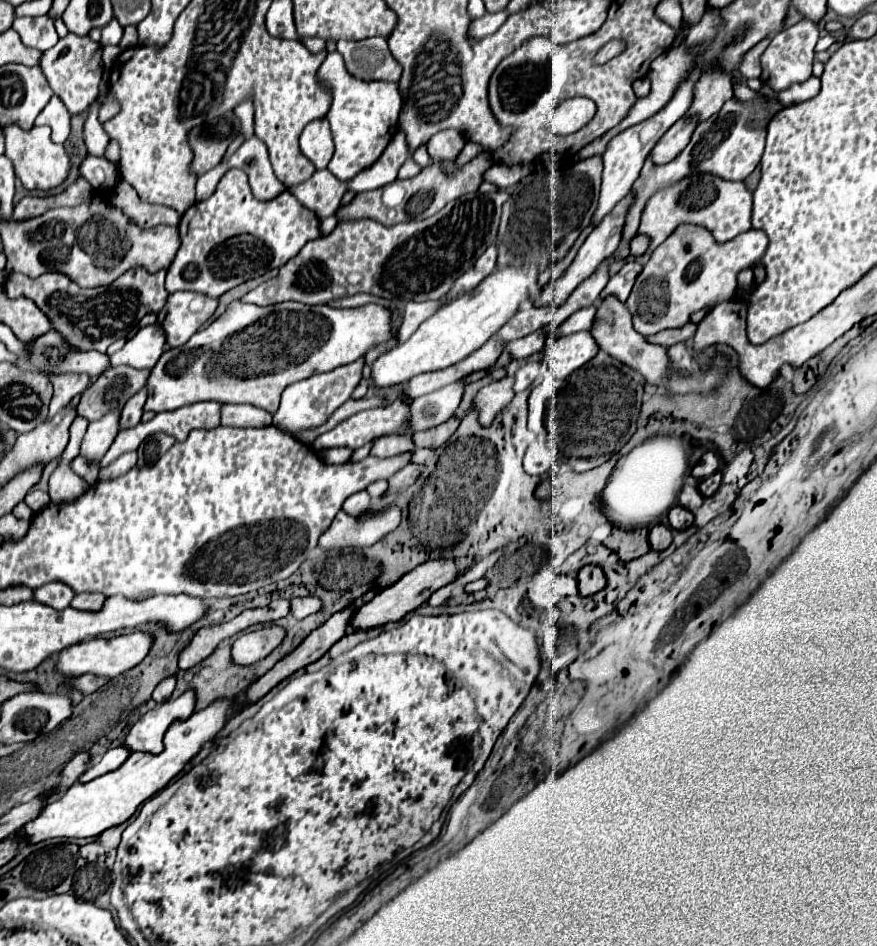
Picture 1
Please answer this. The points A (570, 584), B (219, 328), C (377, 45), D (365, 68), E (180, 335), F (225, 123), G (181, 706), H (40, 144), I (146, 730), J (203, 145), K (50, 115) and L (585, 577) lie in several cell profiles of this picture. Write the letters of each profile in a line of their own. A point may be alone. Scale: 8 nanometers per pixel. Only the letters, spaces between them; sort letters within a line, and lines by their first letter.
A
B
C D
E
F J
G I
H
K
L

